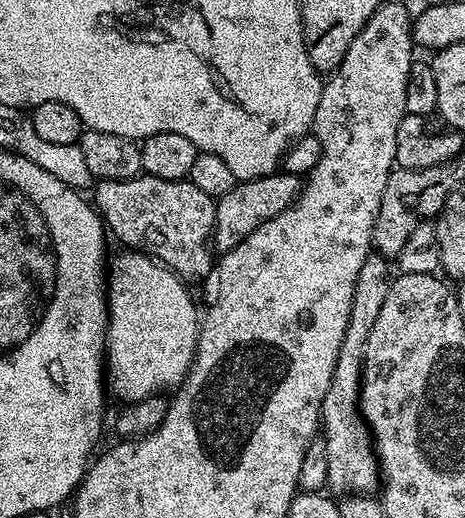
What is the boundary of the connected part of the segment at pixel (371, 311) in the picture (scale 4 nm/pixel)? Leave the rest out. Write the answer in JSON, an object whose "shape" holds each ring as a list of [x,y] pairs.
{"shape":[[[370,254],[363,266],[359,266],[359,278],[355,278],[355,294],[351,298],[351,318],[347,318],[347,332],[343,334],[343,346],[339,346],[339,358],[335,362],[335,374],[331,374],[331,386],[327,386],[327,398],[321,403],[320,427],[327,446],[327,488],[333,494],[376,493],[383,476],[375,441],[361,417],[359,401],[365,343],[387,298],[391,283],[389,264],[386,257]]]}

